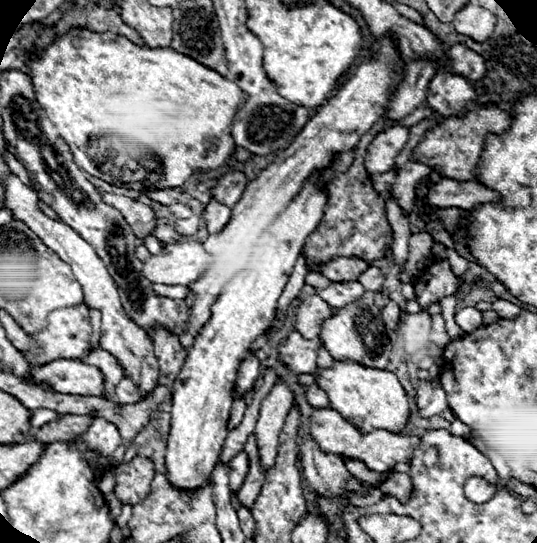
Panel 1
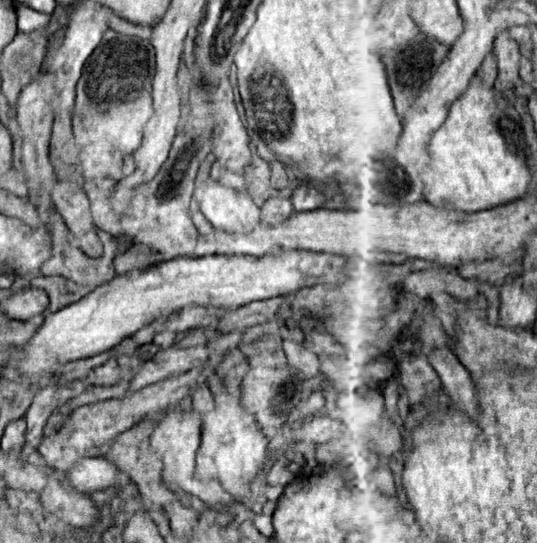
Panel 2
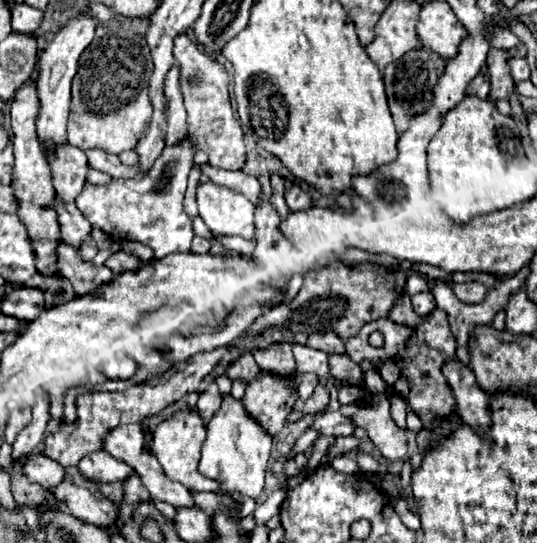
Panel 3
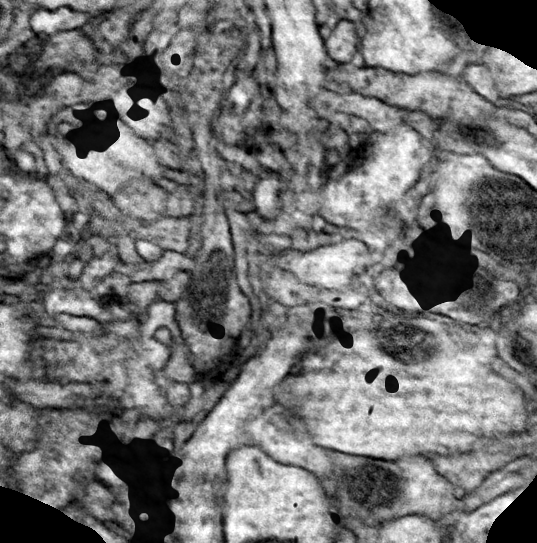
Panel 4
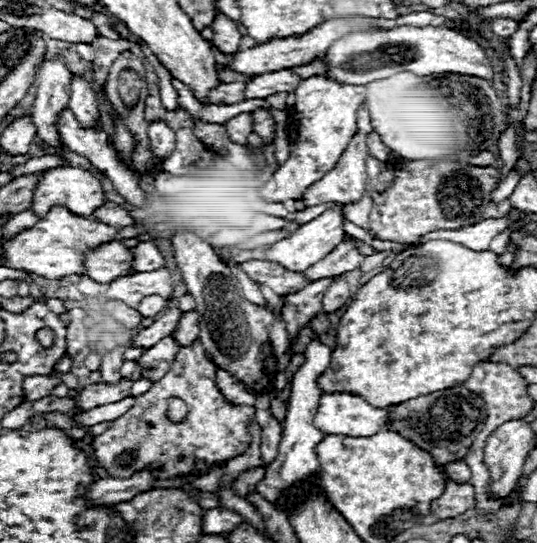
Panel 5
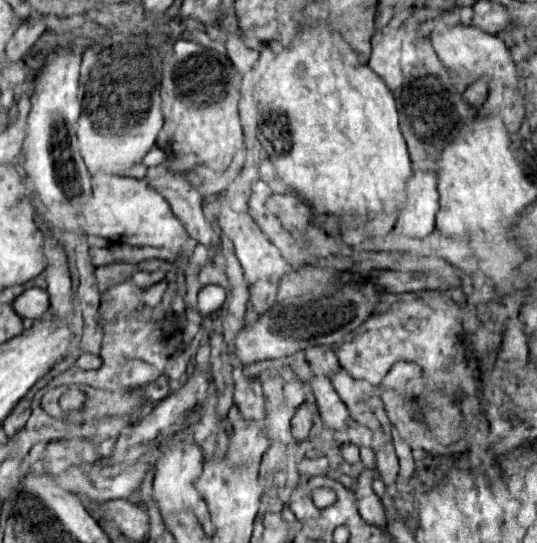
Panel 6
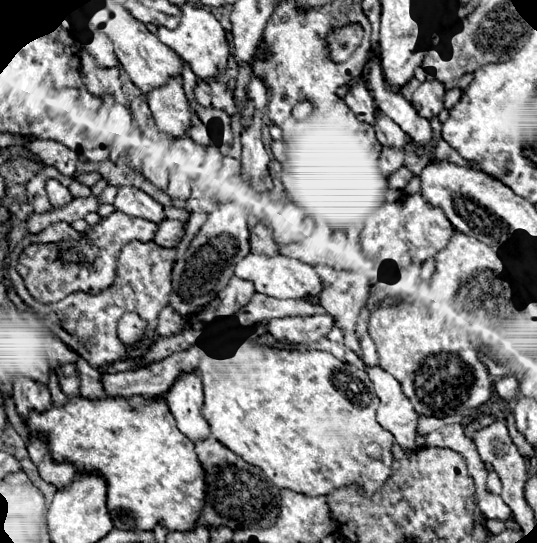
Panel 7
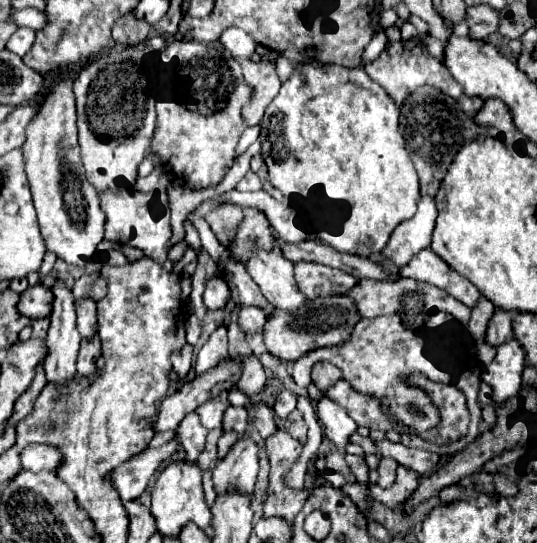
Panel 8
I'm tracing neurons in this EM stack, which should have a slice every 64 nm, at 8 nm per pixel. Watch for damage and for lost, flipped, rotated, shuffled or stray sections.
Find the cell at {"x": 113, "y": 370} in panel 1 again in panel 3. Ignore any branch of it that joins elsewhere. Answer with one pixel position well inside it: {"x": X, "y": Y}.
{"x": 94, "y": 177}

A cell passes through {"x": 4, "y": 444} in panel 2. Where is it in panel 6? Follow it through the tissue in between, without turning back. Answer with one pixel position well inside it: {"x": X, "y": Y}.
{"x": 21, "y": 415}

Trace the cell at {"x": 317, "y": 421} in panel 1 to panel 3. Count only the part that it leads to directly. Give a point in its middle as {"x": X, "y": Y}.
{"x": 178, "y": 442}

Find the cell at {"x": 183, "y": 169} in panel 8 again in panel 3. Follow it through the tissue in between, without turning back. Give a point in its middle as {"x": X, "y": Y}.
{"x": 204, "y": 83}

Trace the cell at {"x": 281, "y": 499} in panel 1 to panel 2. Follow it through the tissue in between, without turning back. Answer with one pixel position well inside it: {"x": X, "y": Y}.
{"x": 88, "y": 433}

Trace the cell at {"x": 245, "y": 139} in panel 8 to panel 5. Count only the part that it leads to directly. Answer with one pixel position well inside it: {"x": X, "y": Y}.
{"x": 357, "y": 213}

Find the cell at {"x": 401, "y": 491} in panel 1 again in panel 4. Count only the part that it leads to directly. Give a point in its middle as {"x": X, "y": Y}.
{"x": 17, "y": 123}

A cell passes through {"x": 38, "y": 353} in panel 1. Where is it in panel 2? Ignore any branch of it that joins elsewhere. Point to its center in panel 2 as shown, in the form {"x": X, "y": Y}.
{"x": 98, "y": 161}

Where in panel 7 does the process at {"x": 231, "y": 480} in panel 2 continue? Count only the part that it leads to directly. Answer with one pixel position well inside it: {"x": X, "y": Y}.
{"x": 150, "y": 64}

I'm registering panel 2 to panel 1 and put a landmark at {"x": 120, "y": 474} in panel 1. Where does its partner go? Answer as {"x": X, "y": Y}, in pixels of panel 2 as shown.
{"x": 18, "y": 286}

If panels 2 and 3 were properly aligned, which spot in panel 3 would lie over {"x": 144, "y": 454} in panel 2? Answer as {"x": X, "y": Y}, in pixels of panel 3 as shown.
{"x": 150, "y": 446}

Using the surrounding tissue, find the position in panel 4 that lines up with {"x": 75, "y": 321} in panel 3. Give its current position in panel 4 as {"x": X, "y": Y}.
{"x": 306, "y": 81}

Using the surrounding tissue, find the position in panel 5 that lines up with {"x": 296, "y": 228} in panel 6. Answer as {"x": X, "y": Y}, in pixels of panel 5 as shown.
{"x": 313, "y": 297}

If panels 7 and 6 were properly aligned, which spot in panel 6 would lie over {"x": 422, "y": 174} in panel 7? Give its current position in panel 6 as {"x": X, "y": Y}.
{"x": 86, "y": 248}

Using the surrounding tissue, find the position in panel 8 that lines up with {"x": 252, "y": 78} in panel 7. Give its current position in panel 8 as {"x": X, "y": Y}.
{"x": 160, "y": 429}

